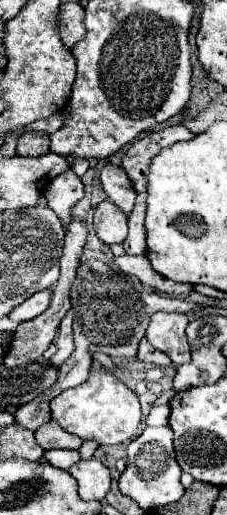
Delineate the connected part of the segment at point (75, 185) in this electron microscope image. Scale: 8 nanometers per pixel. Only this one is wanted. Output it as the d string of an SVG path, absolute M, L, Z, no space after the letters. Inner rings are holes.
M69 167L47 185L43 195L47 199L47 207L51 207L67 227L71 221L71 207L83 197L83 183Z

